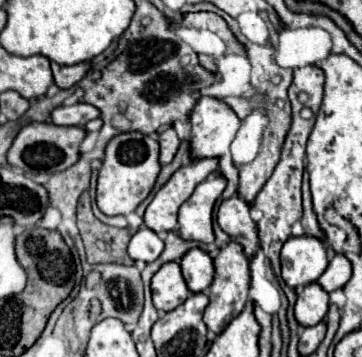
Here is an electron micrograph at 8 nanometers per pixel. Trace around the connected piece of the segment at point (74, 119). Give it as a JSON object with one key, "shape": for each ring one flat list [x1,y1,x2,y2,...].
{"shape":[[78,102,74,106,58,106,52,112,52,124,58,126,84,126,88,120,100,116,100,110,92,104]]}

